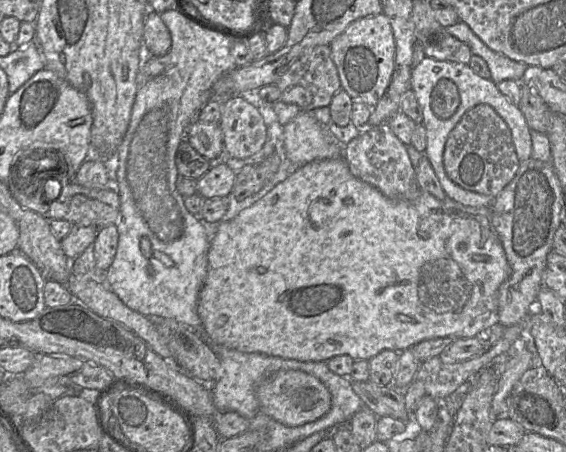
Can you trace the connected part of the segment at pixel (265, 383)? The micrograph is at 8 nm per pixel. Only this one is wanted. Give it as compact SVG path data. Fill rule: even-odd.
M284 370L262 379L256 386L260 411L286 426L315 421L331 408L331 394L315 376L300 370Z

